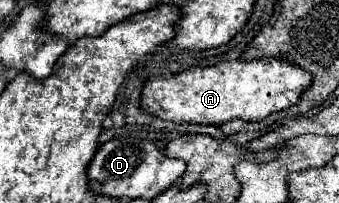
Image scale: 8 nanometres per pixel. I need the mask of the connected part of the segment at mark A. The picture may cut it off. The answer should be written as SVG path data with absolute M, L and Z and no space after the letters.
M259 58L259 60L233 60L223 62L217 66L207 68L189 68L177 76L163 78L163 76L149 76L143 90L141 90L141 108L147 114L153 114L161 120L169 122L187 122L187 124L223 124L233 118L247 120L247 122L259 122L267 118L273 112L285 110L293 104L297 104L301 92L309 88L311 76L309 72L303 72L303 68L297 68L289 62L281 62L277 58Z

